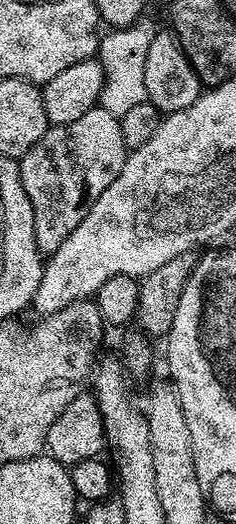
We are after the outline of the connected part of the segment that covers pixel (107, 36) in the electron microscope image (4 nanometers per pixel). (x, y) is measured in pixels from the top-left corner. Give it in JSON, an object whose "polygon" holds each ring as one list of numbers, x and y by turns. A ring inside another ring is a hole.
{"polygon":[[141,18,129,28,113,28,101,35,98,59,104,68,104,85,100,91,99,107,120,117,133,106,147,101,146,54,150,51,150,42,154,42,157,31,157,25,152,25,148,18]]}

